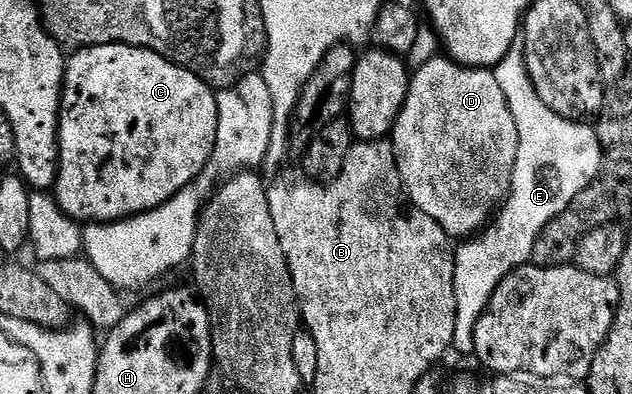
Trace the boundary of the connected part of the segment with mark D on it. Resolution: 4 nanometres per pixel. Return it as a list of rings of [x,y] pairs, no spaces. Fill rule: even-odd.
[[[448,56],[433,57],[426,65],[421,65],[409,78],[409,90],[405,96],[405,102],[401,108],[401,114],[397,116],[397,122],[393,124],[391,140],[393,140],[392,160],[400,177],[400,184],[404,192],[414,201],[416,208],[430,216],[438,224],[438,227],[450,238],[461,237],[469,239],[478,231],[484,230],[490,224],[491,218],[509,200],[509,189],[513,185],[513,168],[519,151],[519,131],[515,127],[515,119],[507,99],[503,95],[503,87],[499,87],[496,72],[489,69],[469,69],[465,65],[458,65],[456,61]]]

